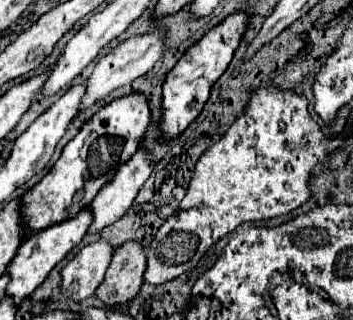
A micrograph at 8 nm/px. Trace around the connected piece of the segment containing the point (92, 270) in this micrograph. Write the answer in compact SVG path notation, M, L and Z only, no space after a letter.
M94 241L86 245L64 269L62 269L62 291L72 301L82 301L90 297L102 283L114 247L106 241Z

